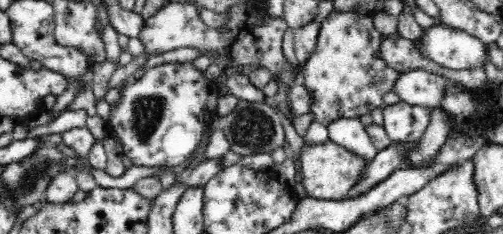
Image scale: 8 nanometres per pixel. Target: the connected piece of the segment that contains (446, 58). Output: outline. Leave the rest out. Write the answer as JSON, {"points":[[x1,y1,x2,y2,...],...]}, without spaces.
{"points":[[442,23,423,28,421,39,414,43,423,58,447,69,481,67,485,59,485,45,481,40]]}

